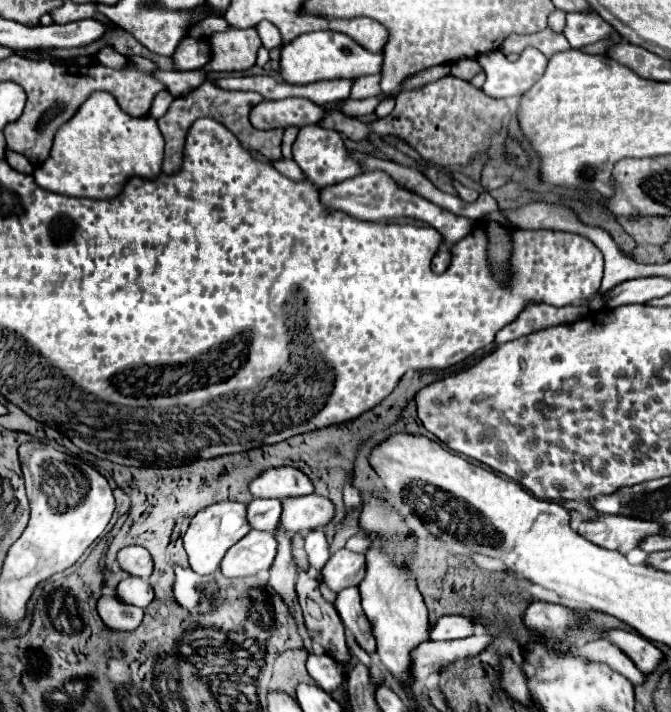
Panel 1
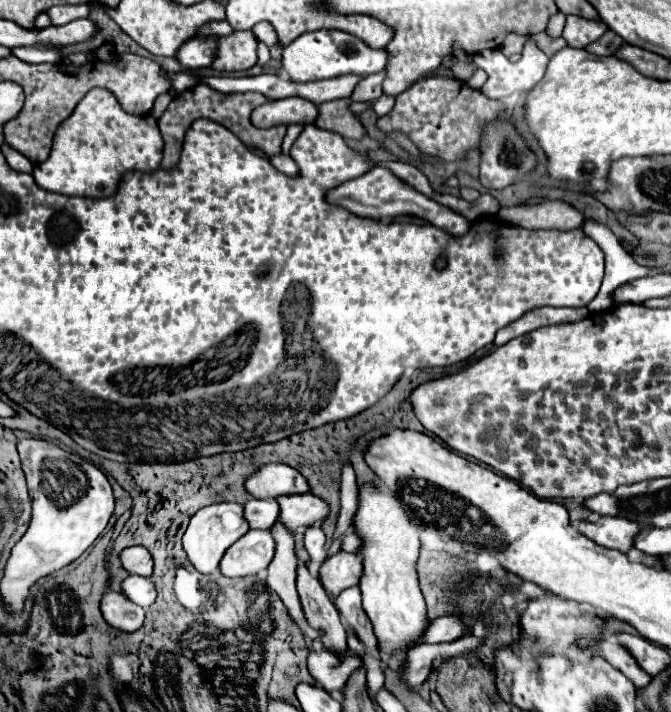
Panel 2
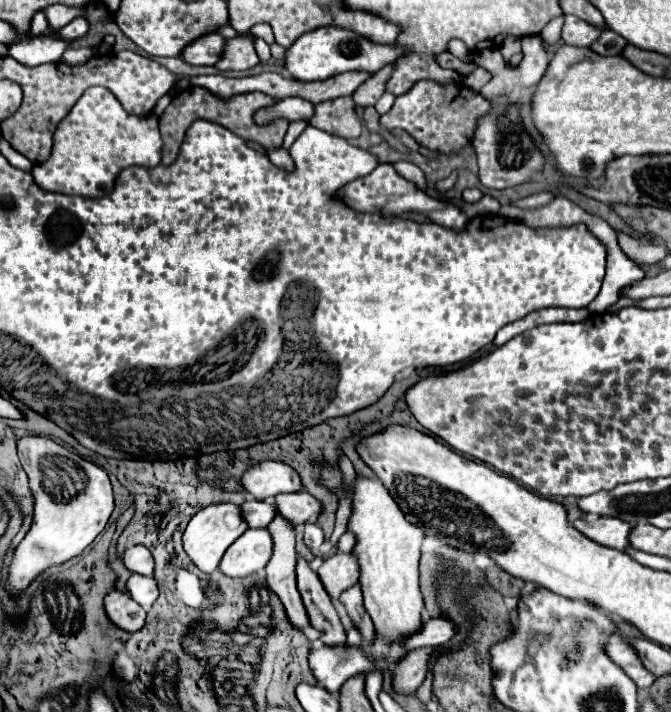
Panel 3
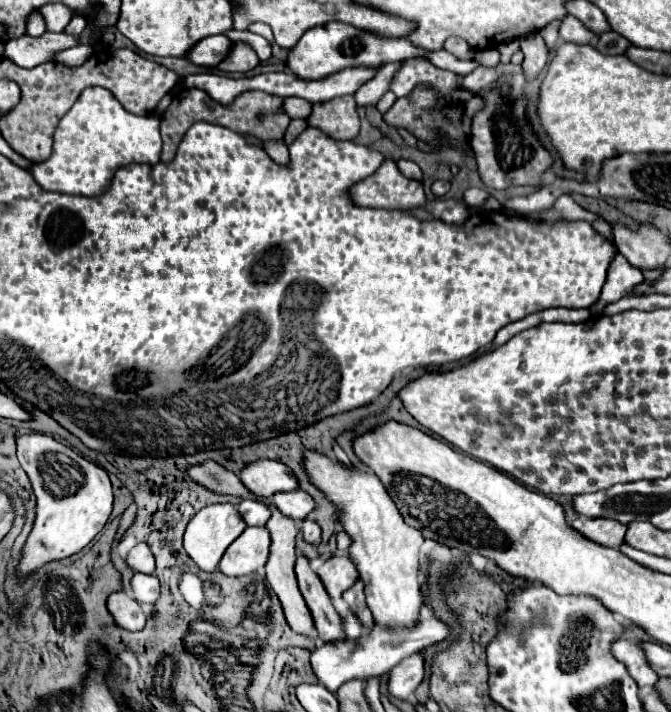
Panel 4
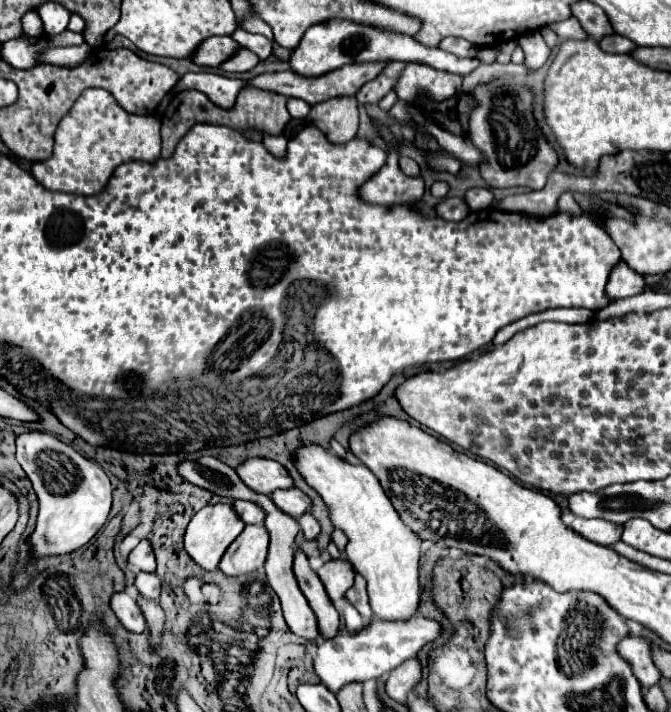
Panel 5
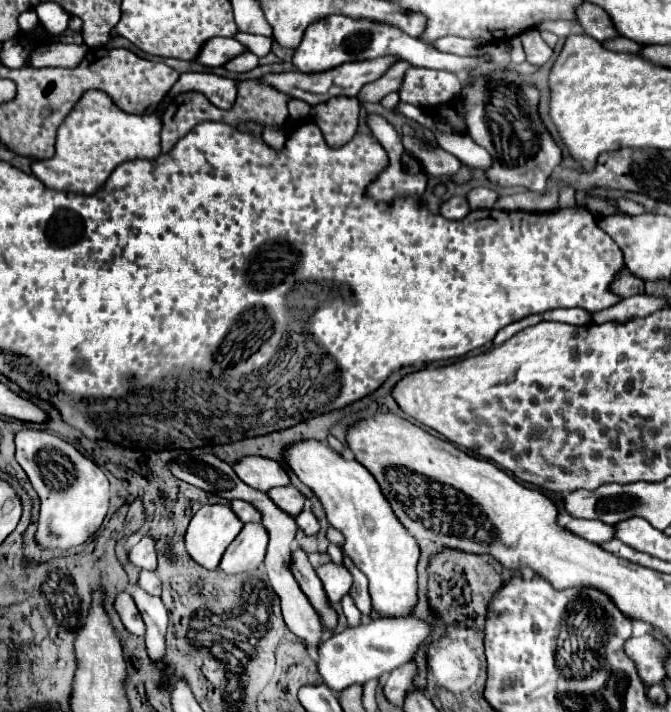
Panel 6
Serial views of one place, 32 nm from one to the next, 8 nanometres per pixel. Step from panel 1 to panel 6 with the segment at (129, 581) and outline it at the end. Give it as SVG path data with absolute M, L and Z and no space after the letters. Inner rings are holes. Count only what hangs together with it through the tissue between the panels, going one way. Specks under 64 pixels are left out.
M142 570L142 572L140 572L140 578L138 578L138 584L140 584L144 590L152 592L154 596L160 596L160 578L158 578L156 572Z

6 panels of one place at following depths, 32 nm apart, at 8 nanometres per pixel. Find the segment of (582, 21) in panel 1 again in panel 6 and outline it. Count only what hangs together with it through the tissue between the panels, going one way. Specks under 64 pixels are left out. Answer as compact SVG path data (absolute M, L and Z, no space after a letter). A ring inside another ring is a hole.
M544 20L540 24L540 28L548 30L548 32L554 32L558 38L566 38L572 34L572 26L574 22L564 22L564 20Z

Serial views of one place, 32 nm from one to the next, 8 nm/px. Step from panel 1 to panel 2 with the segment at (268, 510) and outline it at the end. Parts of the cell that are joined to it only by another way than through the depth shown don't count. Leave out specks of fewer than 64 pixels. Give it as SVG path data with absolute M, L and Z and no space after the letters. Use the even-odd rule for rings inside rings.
M250 498L244 504L244 518L248 520L250 528L270 530L278 516L280 516L280 508L278 508L276 500L256 500L256 498Z

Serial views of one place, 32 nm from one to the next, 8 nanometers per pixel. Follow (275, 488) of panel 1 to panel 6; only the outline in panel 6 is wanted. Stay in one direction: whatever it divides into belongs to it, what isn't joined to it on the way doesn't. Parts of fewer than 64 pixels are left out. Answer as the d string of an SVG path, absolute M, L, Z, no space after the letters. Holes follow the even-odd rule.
M244 456L232 468L242 482L246 482L248 486L252 486L260 492L266 492L268 488L290 484L288 474L280 468L280 464L276 460L270 460L270 458Z

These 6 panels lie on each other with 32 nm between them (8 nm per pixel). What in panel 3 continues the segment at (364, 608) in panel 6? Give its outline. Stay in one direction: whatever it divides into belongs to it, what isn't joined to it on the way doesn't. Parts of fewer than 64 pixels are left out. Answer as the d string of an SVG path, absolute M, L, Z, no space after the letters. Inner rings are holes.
M354 584L354 586L348 588L346 592L342 592L340 600L344 602L350 620L360 628L362 638L364 638L366 642L372 642L372 638L374 638L374 624L372 624L372 620L370 620L370 614L368 614L366 608L364 608L364 598L362 598L360 584Z

